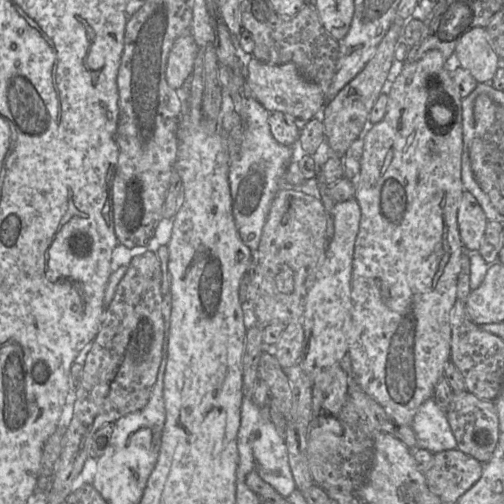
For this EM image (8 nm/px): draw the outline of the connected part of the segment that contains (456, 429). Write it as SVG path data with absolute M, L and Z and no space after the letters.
M467 390L454 393L446 417L456 439L457 449L482 464L487 463L499 440L499 419L494 401L479 399Z

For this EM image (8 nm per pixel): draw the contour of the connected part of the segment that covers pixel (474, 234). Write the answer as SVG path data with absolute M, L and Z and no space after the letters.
M469 191L462 194L457 221L461 241L467 251L478 251L488 219L477 199Z

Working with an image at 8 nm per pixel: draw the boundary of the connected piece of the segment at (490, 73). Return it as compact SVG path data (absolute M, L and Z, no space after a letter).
M487 27L465 33L455 48L460 67L468 70L478 83L492 81L502 59L493 49Z

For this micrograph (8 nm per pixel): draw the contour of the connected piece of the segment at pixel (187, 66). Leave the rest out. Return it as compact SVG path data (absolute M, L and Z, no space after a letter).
M191 32L178 37L169 52L165 78L173 89L182 87L185 79L192 70L199 46Z

